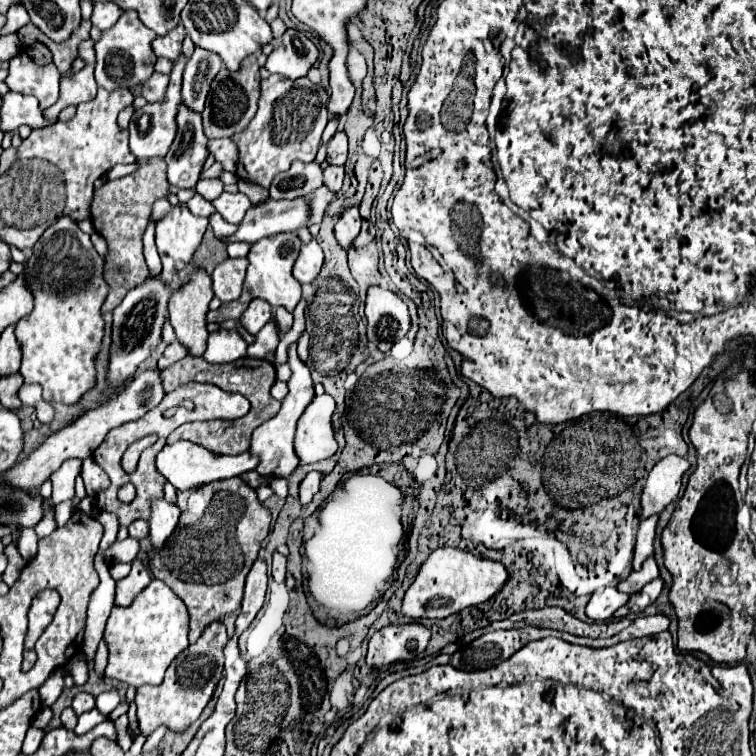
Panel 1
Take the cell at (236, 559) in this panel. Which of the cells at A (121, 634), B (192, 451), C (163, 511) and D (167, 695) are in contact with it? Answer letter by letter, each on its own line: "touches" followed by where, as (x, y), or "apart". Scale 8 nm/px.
A: touches (181, 600)
B: touches (207, 483)
C: touches (174, 530)
D: touches (204, 630)

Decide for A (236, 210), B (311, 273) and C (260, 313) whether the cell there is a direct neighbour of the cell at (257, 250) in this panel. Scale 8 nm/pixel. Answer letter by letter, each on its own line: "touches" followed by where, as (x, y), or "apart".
A: apart
B: touches (292, 266)
C: touches (263, 299)

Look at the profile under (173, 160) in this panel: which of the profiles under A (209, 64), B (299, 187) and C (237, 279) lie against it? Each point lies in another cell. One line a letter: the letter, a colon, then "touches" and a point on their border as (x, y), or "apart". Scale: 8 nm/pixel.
A: touches (188, 107)
B: apart
C: apart

